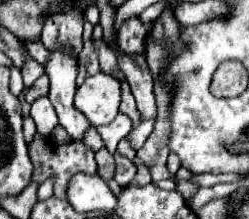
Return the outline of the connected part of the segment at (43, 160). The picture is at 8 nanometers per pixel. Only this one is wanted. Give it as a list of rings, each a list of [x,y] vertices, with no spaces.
[[[35,134],[33,144],[29,144],[29,156],[33,162],[33,182],[41,184],[47,178],[55,176],[55,196],[65,198],[65,188],[73,174],[85,172],[95,176],[97,162],[93,150],[81,142],[71,142],[59,146],[51,140],[43,140]]]

